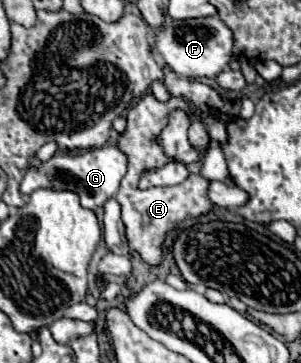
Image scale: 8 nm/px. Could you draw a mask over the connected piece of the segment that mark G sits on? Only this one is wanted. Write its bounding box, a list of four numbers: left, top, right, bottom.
[21,146,127,210]

